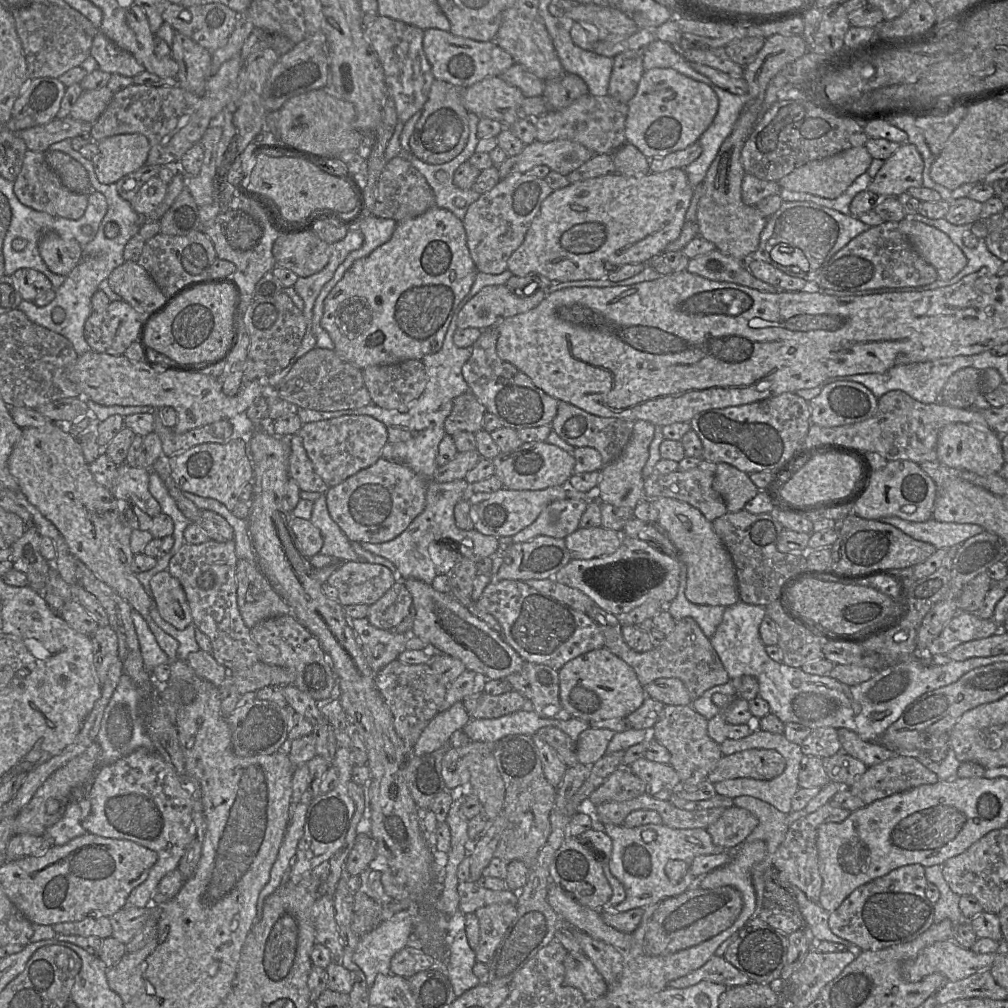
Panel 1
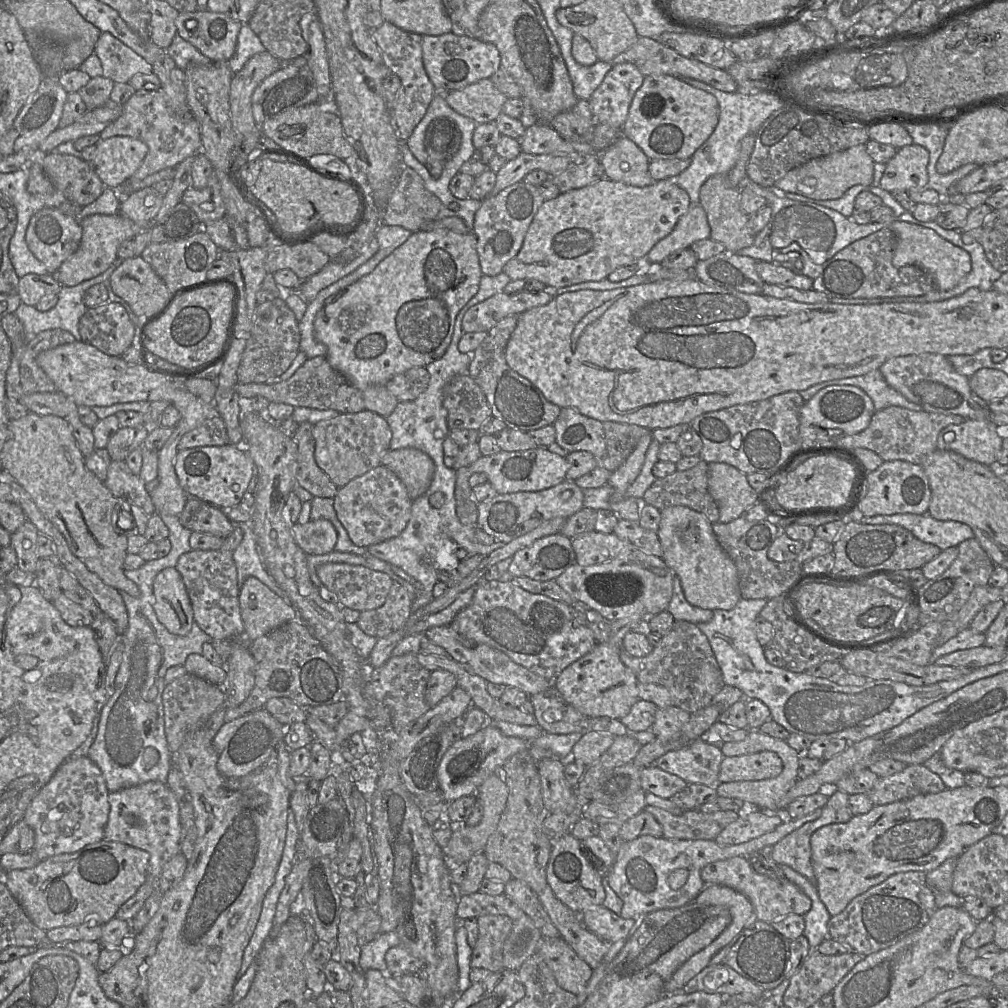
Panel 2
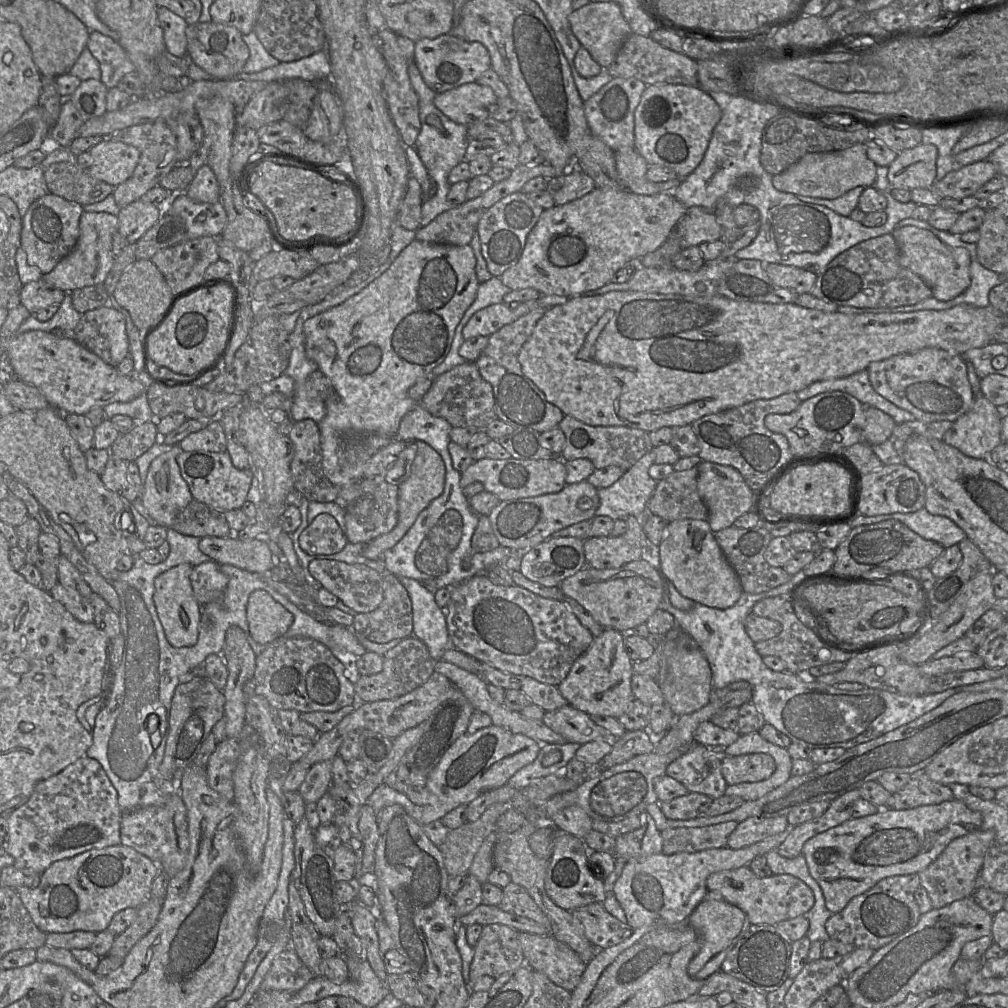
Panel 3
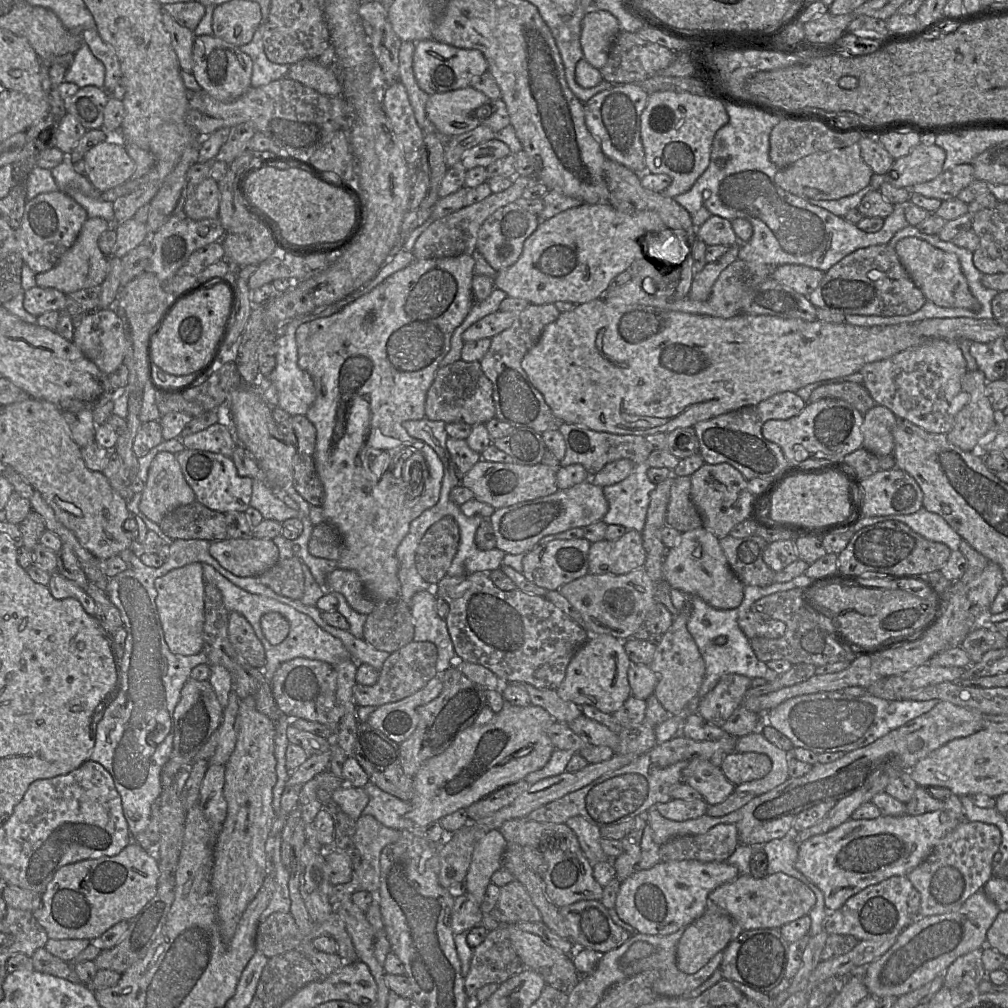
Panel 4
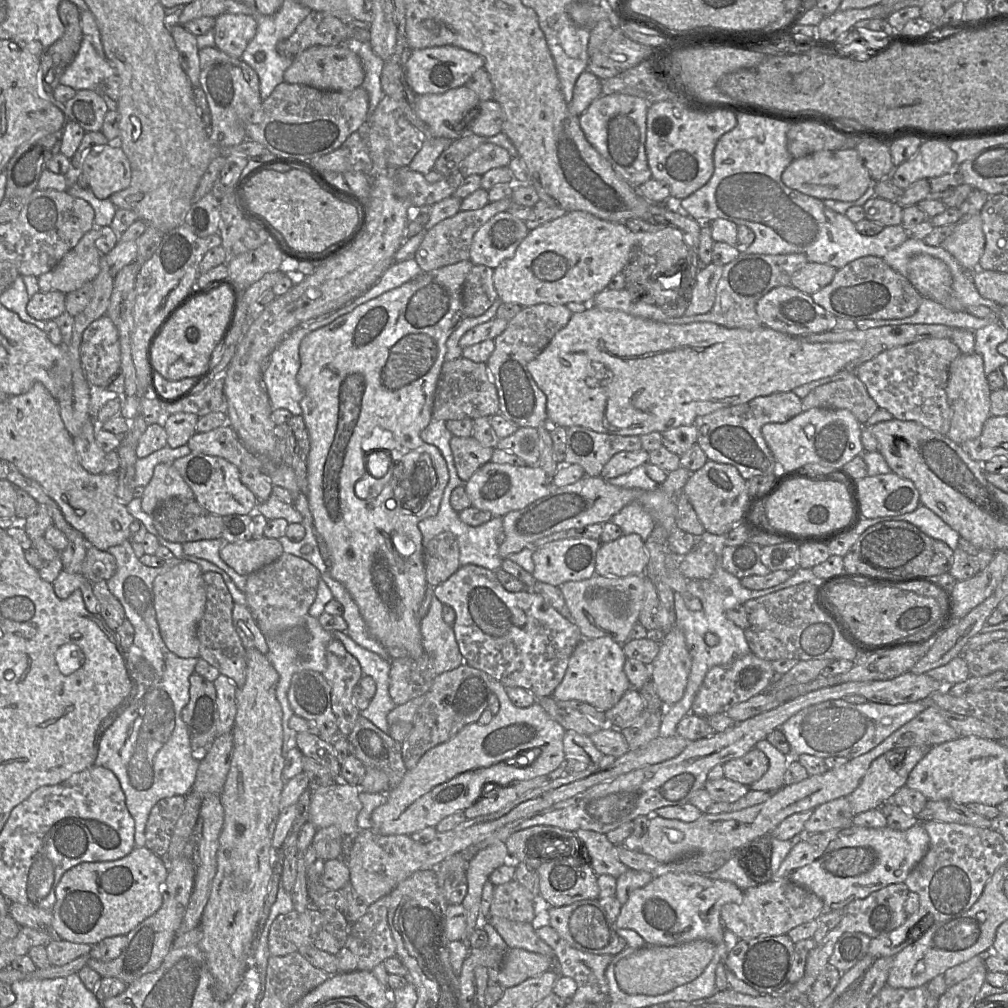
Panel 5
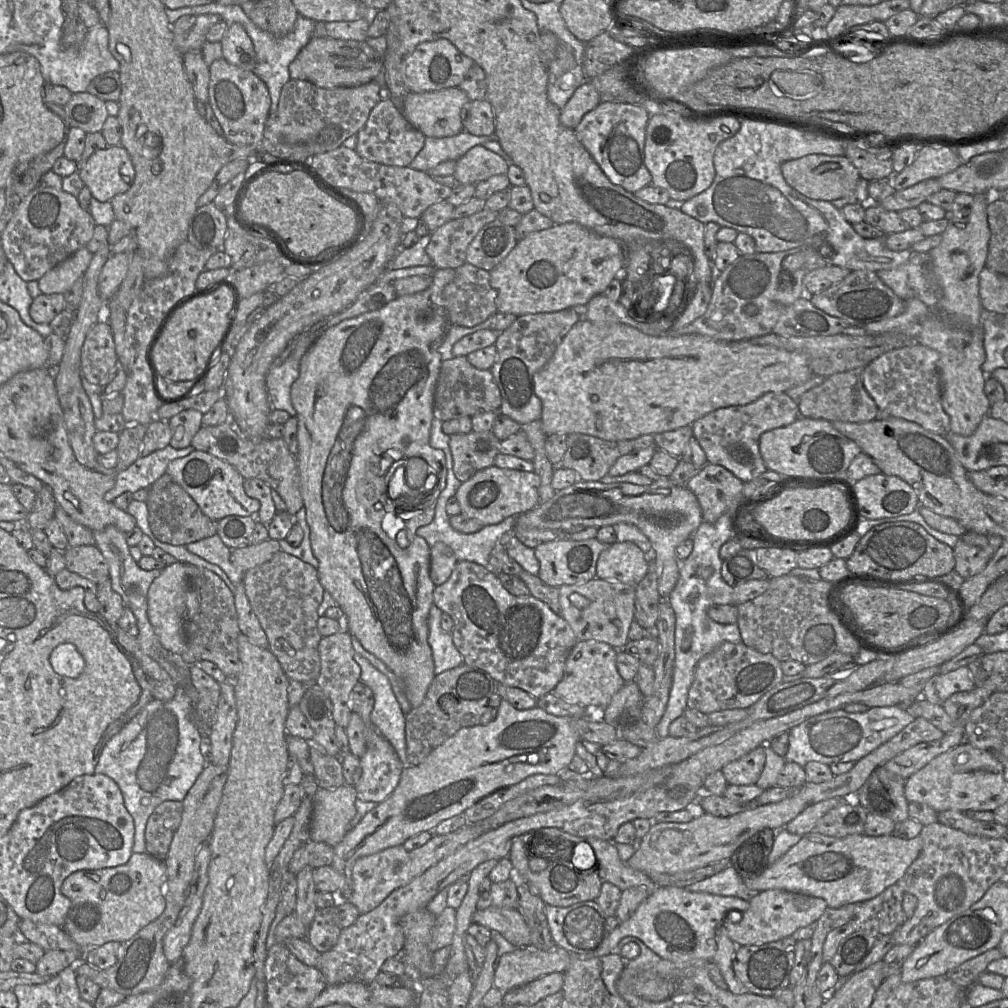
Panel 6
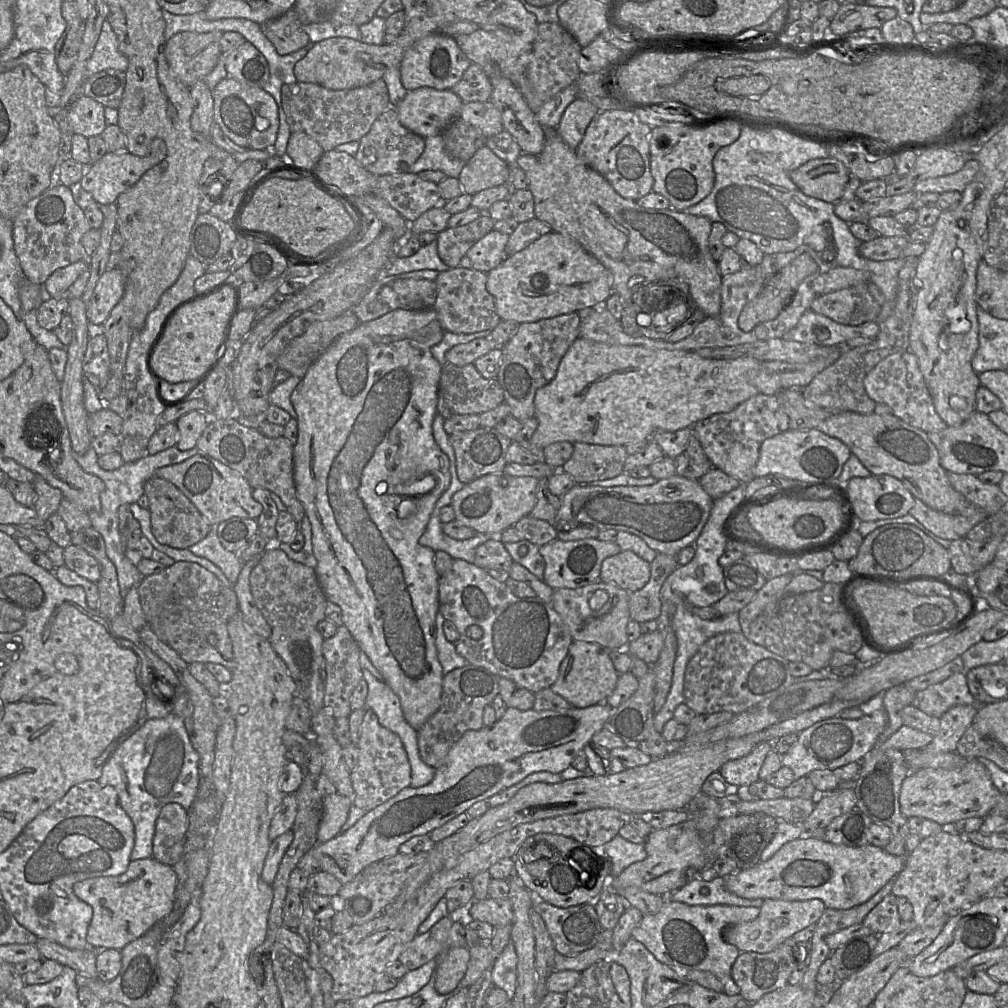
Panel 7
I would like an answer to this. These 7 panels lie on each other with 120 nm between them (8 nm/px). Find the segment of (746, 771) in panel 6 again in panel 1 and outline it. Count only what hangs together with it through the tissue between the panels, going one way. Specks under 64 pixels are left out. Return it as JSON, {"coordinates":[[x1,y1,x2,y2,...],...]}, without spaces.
{"coordinates":[[748,749,732,755,722,755,708,775,712,784,728,779,751,778,770,781,780,776,786,767,784,757,773,749]]}

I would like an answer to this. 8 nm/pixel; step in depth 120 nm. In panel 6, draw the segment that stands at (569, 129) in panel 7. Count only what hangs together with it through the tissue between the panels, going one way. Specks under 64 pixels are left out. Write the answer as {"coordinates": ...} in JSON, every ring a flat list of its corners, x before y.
{"coordinates":[[586,80,561,109,560,122,567,128,575,129,583,116,596,108,600,102,599,93,591,82]]}

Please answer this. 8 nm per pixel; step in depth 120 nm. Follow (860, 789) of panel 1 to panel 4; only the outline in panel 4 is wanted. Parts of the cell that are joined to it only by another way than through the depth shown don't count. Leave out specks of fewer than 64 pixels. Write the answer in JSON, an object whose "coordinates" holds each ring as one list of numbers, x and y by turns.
{"coordinates":[[918,785,912,798,905,805,906,814,912,816,941,810,947,812,951,817,963,819,960,797,948,788]]}

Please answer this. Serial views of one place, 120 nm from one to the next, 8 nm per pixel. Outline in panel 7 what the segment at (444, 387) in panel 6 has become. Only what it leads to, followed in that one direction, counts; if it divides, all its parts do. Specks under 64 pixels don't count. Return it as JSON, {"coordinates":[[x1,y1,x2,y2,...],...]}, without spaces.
{"coordinates":[[446,363,442,366,439,386,437,414,444,419,456,415,478,414,490,411,504,402,504,391,497,378,484,378,474,364,456,366]]}

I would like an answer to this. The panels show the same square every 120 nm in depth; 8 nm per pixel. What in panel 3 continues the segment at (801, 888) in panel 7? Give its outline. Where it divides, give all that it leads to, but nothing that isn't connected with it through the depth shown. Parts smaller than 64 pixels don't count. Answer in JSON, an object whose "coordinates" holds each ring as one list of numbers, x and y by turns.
{"coordinates":[[957,799,906,810,884,808,873,815,851,818,812,837,804,844,802,855,810,875,823,892,826,907,835,914,841,912,854,897,868,891,885,878,923,871,937,859,952,840,981,830,982,823,981,813,969,809]]}

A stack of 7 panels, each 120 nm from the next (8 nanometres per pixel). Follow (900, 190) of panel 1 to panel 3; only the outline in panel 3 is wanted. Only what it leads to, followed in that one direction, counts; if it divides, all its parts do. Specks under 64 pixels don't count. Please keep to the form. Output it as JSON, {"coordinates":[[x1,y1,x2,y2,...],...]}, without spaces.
{"coordinates":[[919,144,897,154,888,166,890,188,913,190,930,189,936,181,938,151,932,144]]}

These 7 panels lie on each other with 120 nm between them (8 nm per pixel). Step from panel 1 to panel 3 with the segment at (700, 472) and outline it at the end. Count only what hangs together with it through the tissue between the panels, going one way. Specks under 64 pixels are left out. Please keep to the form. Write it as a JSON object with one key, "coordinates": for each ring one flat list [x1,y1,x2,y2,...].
{"coordinates":[[698,469,673,471,657,481,655,490,647,503,651,514,667,523,675,520,708,520,708,509,697,490]]}

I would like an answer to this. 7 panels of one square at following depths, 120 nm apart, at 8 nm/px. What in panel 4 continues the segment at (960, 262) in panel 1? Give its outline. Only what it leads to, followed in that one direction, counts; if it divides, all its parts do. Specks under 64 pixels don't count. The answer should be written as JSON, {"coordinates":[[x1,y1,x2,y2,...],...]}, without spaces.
{"coordinates":[[906,237,899,240,894,249,902,266,914,284,924,294,926,300,932,301,940,307,964,308,971,311,980,310,981,305,971,294,960,261,954,253,935,248,928,242,916,237]]}

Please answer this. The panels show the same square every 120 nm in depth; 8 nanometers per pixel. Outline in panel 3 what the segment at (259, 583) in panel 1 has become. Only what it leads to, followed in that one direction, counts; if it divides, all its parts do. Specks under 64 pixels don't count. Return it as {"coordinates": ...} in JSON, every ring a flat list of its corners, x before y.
{"coordinates":[[265,590,250,594,246,615,249,636,261,645,284,636,294,621,293,614]]}

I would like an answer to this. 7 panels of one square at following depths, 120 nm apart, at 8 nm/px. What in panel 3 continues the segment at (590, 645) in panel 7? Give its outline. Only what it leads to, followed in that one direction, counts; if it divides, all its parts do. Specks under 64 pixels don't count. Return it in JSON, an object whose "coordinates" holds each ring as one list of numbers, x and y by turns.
{"coordinates":[[604,629,572,665,566,678,557,686,568,705,587,713,618,718,636,699,631,688,633,662,624,647,624,634]]}

